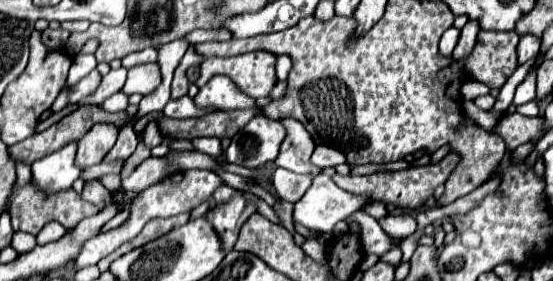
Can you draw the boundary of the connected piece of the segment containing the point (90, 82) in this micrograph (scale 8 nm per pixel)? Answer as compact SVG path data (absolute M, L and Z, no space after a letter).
M93 69L89 75L85 75L77 85L73 85L71 87L71 93L69 93L69 105L75 105L77 101L81 101L83 97L87 97L89 93L93 93L95 89L97 89L97 85L99 85L99 81L101 81L101 75L99 75L99 71L97 69Z

